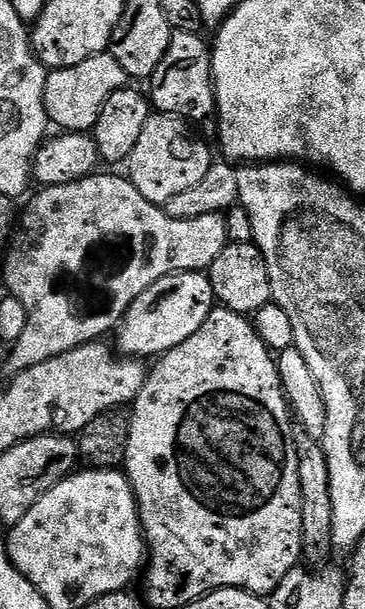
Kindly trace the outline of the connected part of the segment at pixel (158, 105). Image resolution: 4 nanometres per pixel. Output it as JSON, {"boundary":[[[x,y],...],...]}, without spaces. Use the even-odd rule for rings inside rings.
{"boundary":[[[174,32],[171,35],[168,54],[164,54],[164,62],[156,66],[153,76],[148,81],[148,87],[150,87],[148,99],[155,113],[176,116],[195,125],[202,124],[205,120],[215,119],[214,75],[210,57],[212,48],[202,39],[203,37],[199,34]]]}

